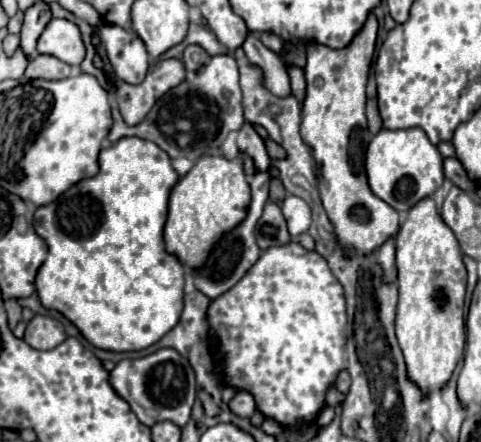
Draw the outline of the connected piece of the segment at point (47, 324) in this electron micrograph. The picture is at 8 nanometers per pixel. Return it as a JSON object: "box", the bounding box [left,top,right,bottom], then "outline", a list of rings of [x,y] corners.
{"box":[24,314,66,350],"outline":[[[38,314],[28,322],[24,340],[36,350],[52,350],[66,340],[66,332],[58,320]]]}

